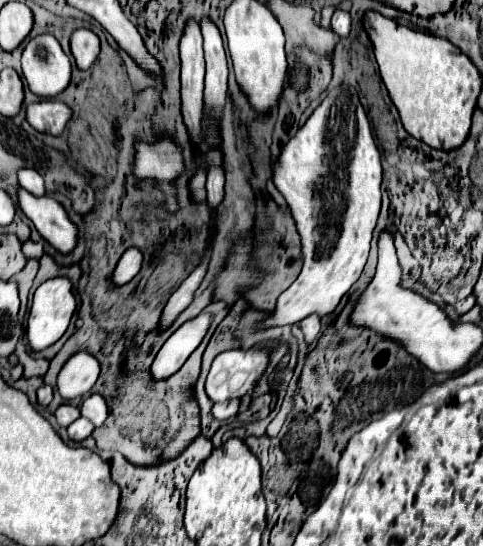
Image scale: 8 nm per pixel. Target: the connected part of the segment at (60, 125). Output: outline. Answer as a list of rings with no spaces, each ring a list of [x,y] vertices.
[[[39,101],[27,107],[27,121],[41,133],[61,135],[71,113],[71,107],[61,101]]]

